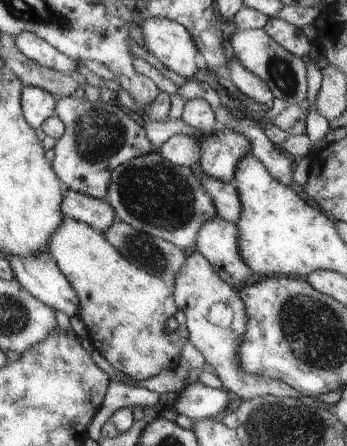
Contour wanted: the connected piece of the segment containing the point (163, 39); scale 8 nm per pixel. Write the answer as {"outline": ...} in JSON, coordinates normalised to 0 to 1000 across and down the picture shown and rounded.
{"outline":[[[401,40],[424,117],[435,117],[507,166],[539,179],[559,177],[573,157],[565,143],[571,110],[548,74],[510,49],[481,40]]]}

